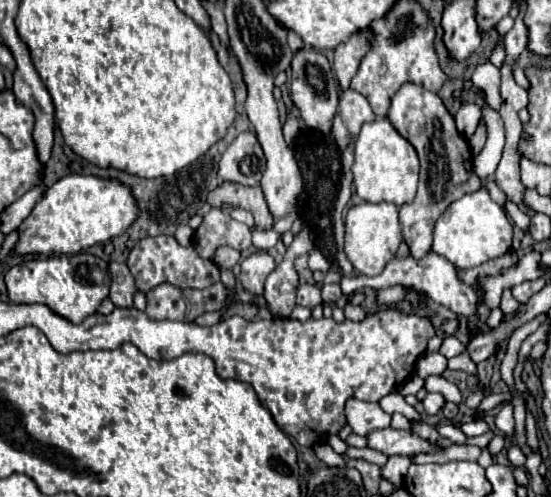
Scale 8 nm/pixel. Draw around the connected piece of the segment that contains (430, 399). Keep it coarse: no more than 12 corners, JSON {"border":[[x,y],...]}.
{"border":[[426,394],[424,410],[434,416],[444,406],[442,394]]}

